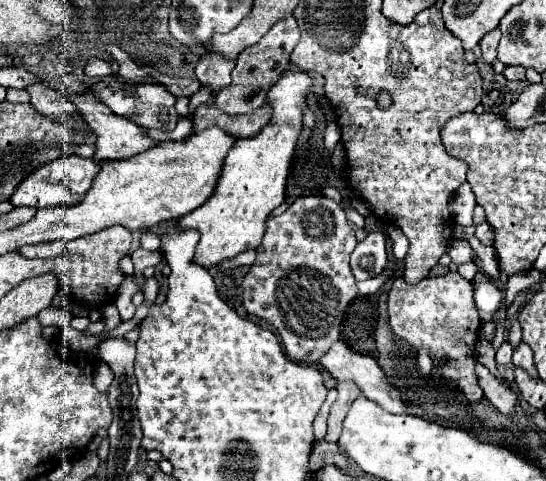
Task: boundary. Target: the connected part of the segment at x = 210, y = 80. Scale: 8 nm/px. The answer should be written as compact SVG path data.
M210 53L210 55L200 57L196 65L196 77L212 93L218 93L220 89L230 85L232 69L234 69L234 61L228 61L222 55Z

